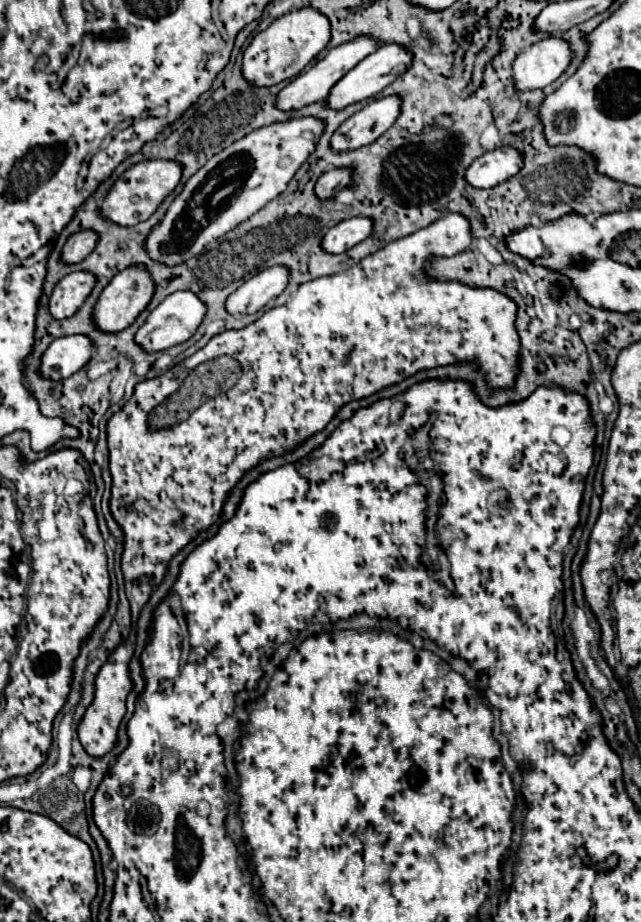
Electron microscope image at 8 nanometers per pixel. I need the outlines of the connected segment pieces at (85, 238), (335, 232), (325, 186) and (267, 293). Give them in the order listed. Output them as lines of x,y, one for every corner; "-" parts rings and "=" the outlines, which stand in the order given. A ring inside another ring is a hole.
93,230
77,232
77,234
67,238
63,252
61,252
61,258
63,258
65,264
77,264
93,252
95,244
97,244
97,234
=
349,218
333,226
321,240
321,248
329,254
343,254
371,234
369,218
=
335,168
335,170
329,170
325,172
317,184
315,184
315,196
319,200
327,200
327,198
333,198
339,190
343,190
347,186
347,182
351,180
351,170
347,168
=
285,266
267,268
249,278
241,288
237,288
227,298
225,310
233,316
255,314
285,290
287,280
289,280
289,270

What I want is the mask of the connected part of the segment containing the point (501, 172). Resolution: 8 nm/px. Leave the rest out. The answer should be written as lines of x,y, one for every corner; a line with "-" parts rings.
495,148
479,156
471,168
467,168
465,180
473,188
493,188
515,176
521,166
521,154
515,148

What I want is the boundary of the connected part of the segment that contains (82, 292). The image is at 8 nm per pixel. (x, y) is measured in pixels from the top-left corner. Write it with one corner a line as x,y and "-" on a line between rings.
71,272
65,276
49,298
49,312
55,320
63,320
73,316
79,306
85,302
89,292
95,286
95,276
89,272

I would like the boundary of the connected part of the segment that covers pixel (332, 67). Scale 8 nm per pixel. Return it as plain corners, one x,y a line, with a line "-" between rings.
359,36
359,38
355,38
355,40
347,42
347,44
341,44
341,46
337,46
337,48
331,48
329,54
327,54
323,60
319,60
313,68
309,68
307,72
299,74
297,78
293,78
291,84
287,84
287,86
277,94
275,106
277,106
279,110
283,110
283,112
291,112
291,110
299,110
299,108
303,108
303,106
309,106
309,104
315,104
315,102
325,100
325,96
329,94
331,86
333,86
339,78
343,78
351,68
355,68
365,56
369,56
371,52
375,52
377,48
379,48
379,44
377,44
373,38
369,38
369,36

